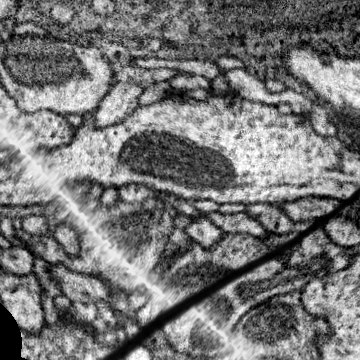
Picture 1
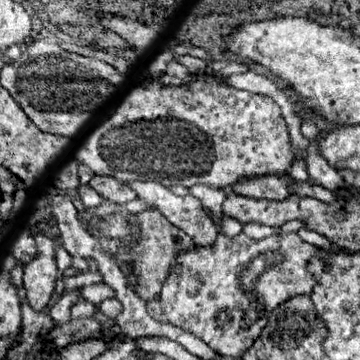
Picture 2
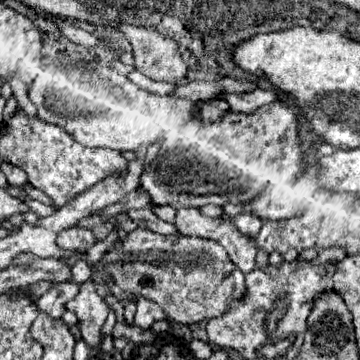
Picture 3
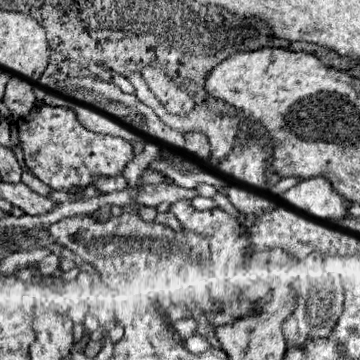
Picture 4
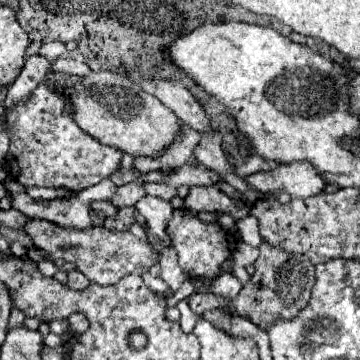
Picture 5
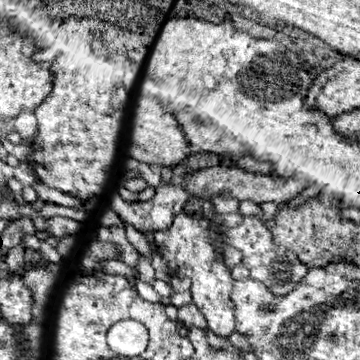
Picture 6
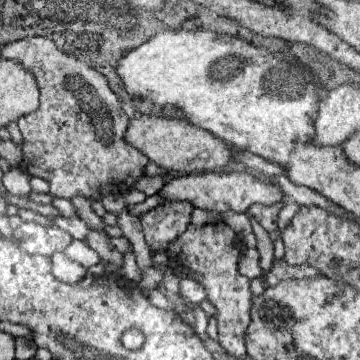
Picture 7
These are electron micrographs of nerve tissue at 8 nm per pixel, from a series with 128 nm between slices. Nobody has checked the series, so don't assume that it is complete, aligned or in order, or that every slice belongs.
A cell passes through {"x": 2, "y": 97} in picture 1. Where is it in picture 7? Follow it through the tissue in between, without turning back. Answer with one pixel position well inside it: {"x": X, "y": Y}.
{"x": 76, "y": 141}

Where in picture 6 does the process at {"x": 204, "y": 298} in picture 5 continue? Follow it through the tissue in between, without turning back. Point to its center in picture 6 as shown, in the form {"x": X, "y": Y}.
{"x": 190, "y": 315}

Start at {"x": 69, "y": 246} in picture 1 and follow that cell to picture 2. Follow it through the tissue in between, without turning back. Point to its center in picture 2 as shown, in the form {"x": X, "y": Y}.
{"x": 39, "y": 278}

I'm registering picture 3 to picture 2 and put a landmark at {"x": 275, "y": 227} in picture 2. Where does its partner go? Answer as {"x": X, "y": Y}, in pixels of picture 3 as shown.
{"x": 318, "y": 243}

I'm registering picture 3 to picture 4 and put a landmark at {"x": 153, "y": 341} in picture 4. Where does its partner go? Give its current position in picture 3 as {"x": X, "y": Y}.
{"x": 164, "y": 346}

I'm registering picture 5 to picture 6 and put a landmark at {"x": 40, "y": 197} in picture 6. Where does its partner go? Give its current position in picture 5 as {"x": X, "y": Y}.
{"x": 12, "y": 187}

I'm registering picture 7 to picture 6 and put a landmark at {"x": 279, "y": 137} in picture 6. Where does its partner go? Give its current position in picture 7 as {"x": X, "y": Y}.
{"x": 301, "y": 142}

